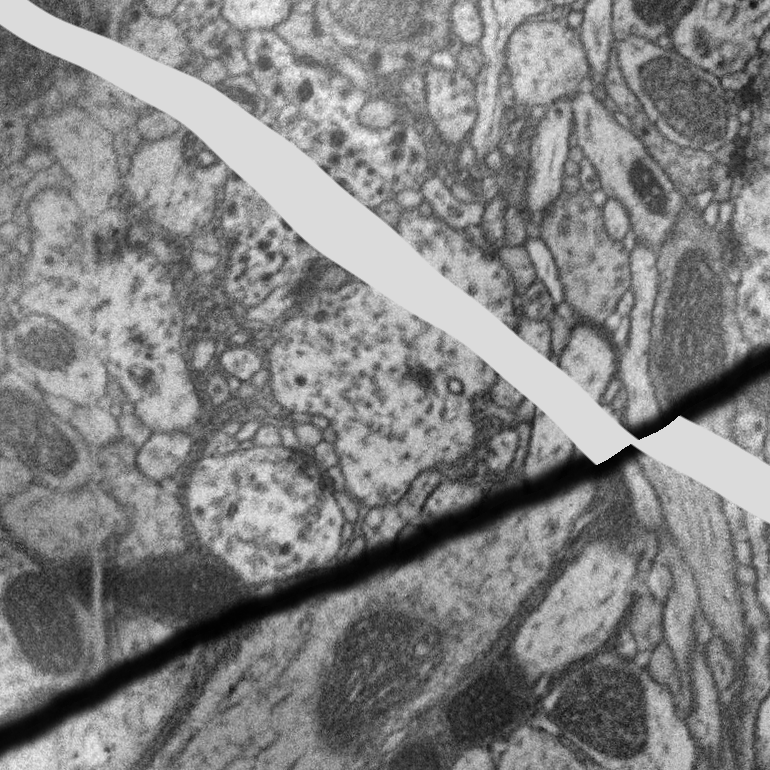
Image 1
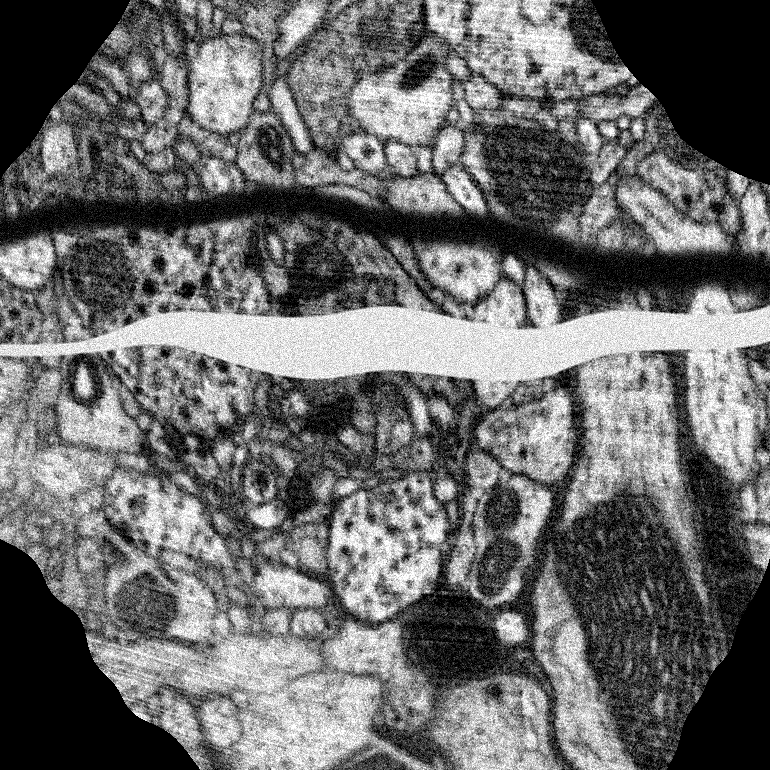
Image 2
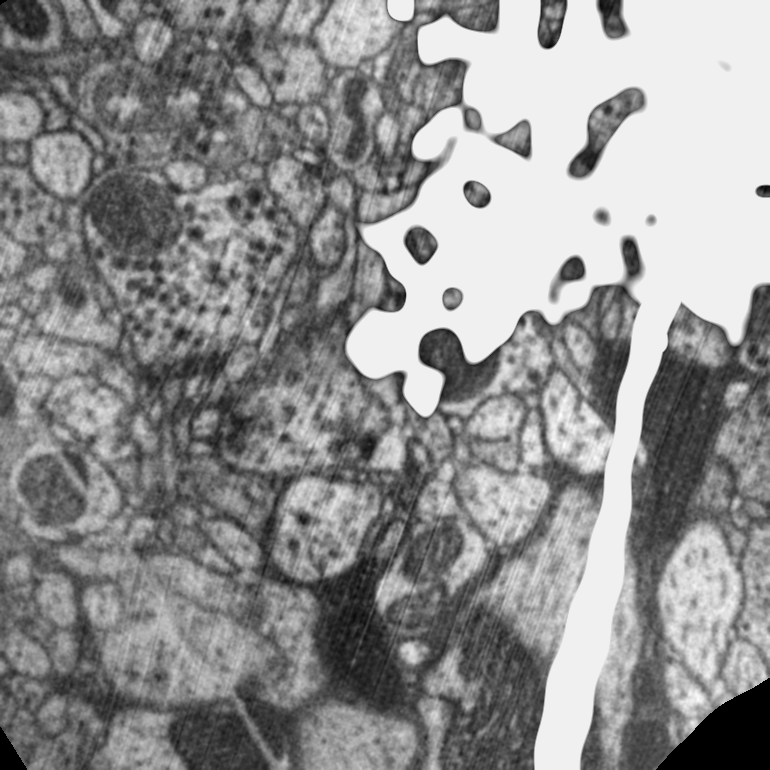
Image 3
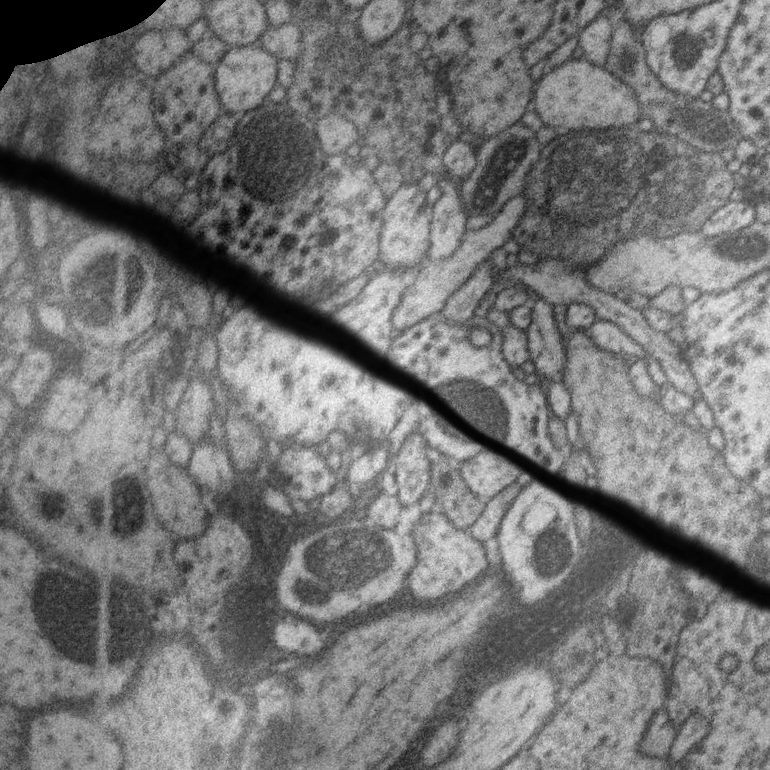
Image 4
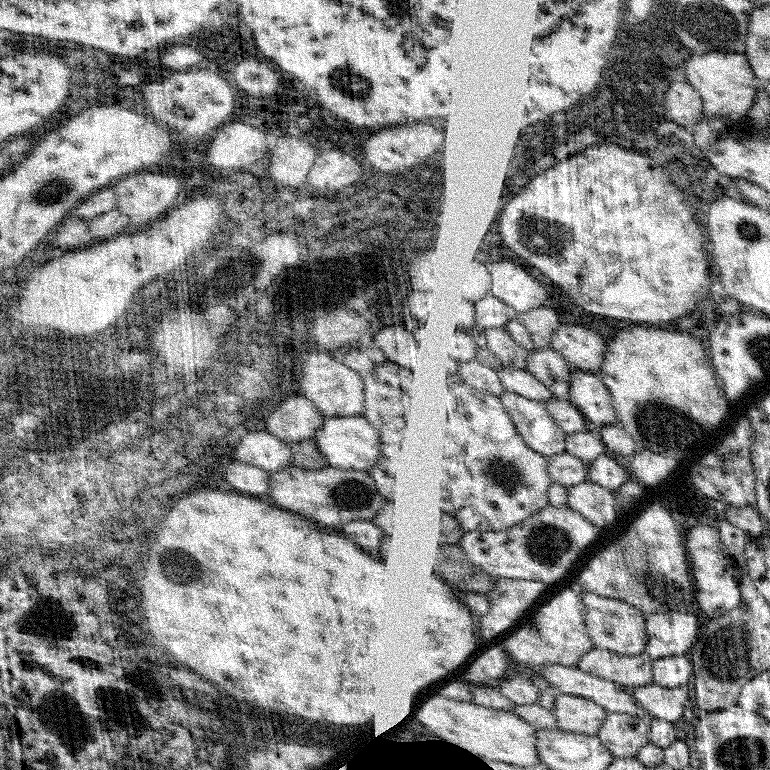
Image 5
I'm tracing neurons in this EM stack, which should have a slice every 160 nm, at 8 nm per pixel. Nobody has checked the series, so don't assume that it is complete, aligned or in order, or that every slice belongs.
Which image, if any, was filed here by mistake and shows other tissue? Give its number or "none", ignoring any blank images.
5

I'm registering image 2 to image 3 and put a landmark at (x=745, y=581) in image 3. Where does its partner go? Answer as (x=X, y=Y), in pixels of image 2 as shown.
(x=769, y=407)

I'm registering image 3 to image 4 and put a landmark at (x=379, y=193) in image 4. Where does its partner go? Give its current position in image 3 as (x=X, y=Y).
(x=263, y=196)

